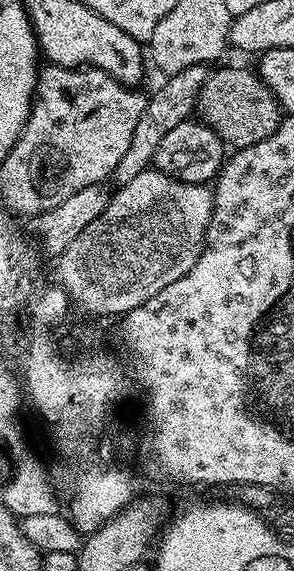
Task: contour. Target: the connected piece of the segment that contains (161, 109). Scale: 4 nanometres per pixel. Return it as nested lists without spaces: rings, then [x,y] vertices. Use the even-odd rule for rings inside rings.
[[[193,65],[179,73],[171,73],[166,81],[153,94],[149,94],[144,111],[140,115],[140,123],[136,123],[136,131],[132,131],[132,143],[128,143],[128,151],[124,151],[124,159],[115,167],[112,174],[113,180],[118,180],[119,186],[132,183],[140,171],[151,168],[156,147],[160,147],[160,139],[172,131],[180,123],[191,120],[198,104],[198,96],[206,82],[208,69],[206,65]]]

